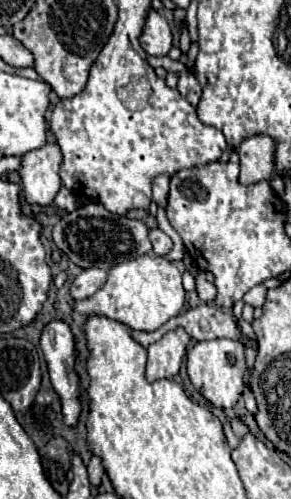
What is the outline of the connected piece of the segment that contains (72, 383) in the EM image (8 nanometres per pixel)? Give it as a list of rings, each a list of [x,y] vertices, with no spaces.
[[[61,320],[51,322],[43,328],[41,348],[49,364],[51,384],[63,402],[63,420],[73,426],[81,412],[79,406],[79,378],[73,372],[75,342],[69,326]]]

